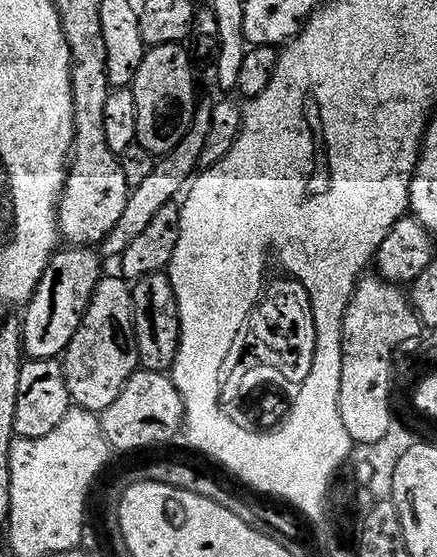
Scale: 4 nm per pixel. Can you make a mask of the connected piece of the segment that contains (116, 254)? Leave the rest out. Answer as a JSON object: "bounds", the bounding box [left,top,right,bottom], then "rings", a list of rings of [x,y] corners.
{"bounds":[98,109,212,261],"rings":[[[204,109],[195,115],[188,133],[185,133],[177,145],[167,153],[163,160],[154,170],[154,174],[146,177],[133,193],[129,195],[126,212],[122,214],[118,225],[111,231],[106,239],[102,240],[98,251],[101,259],[119,261],[123,259],[126,250],[129,249],[130,243],[134,239],[147,235],[152,222],[156,216],[165,208],[166,204],[177,194],[183,191],[187,180],[195,173],[199,167],[202,150],[208,141],[209,130],[212,128],[212,112],[211,109]]]}

